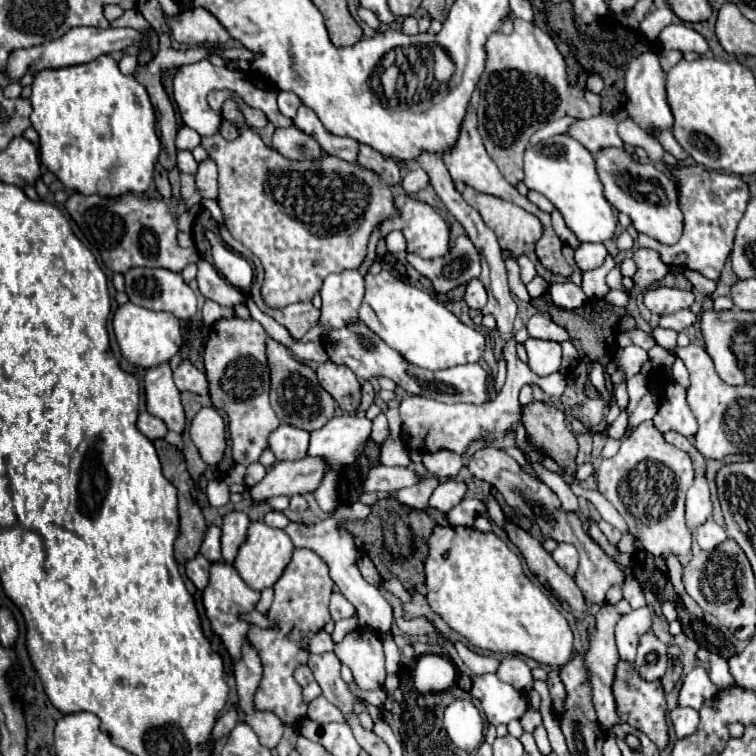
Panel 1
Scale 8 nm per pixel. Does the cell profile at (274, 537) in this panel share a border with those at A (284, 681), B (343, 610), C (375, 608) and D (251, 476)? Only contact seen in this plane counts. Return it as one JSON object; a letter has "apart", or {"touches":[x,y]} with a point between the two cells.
{"A":{"touches":[285,568]},"B":"apart","C":{"touches":[290,538]},"D":"apart"}

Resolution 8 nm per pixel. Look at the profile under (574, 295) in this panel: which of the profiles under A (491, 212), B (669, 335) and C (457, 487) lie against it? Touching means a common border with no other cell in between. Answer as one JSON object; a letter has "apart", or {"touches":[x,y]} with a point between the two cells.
{"A":{"touches":[558,281]},"B":"apart","C":"apart"}

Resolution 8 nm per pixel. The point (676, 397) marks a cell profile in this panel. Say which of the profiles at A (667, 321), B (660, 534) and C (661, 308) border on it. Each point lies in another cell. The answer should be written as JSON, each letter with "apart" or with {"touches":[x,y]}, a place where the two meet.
{"A":"apart","B":{"touches":[656,427]},"C":"apart"}

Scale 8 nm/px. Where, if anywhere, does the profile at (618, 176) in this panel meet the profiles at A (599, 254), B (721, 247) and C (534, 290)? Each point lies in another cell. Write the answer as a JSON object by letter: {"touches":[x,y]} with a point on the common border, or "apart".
{"A":"apart","B":{"touches":[681,223]},"C":"apart"}

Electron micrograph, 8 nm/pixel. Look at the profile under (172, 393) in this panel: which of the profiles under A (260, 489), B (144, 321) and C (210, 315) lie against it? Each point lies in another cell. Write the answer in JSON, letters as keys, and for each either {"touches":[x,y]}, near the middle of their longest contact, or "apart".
{"A":"apart","B":{"touches":[158,365]},"C":"apart"}

